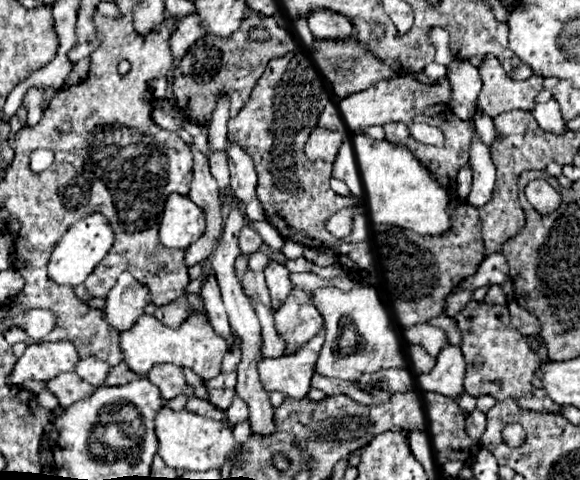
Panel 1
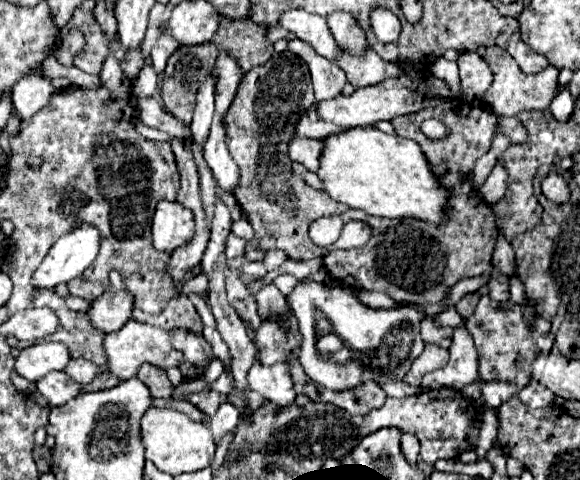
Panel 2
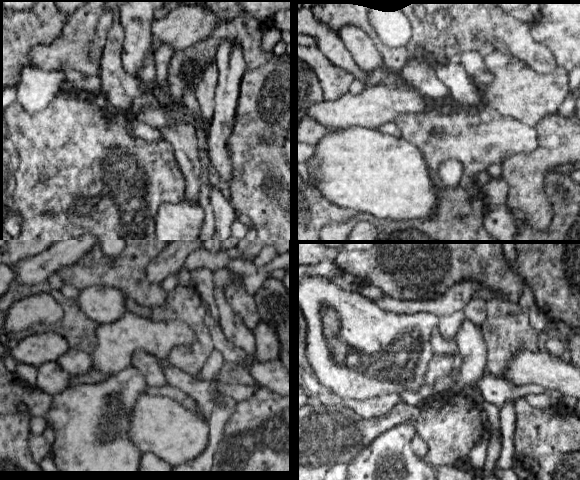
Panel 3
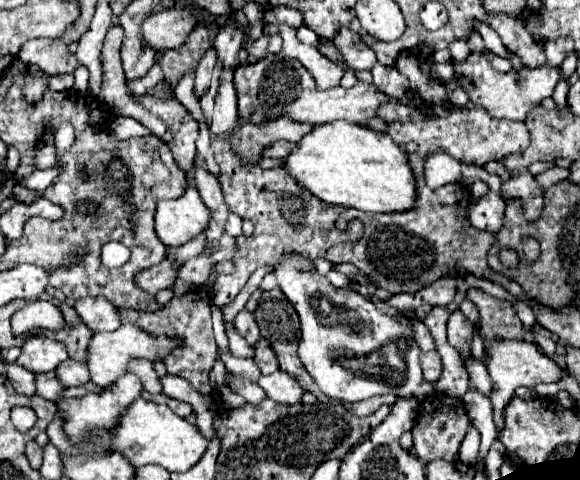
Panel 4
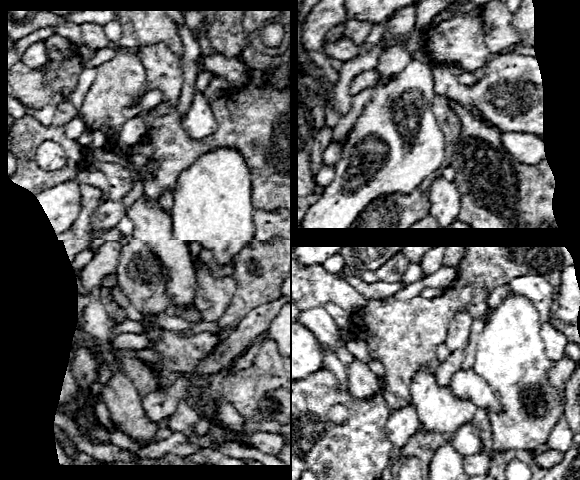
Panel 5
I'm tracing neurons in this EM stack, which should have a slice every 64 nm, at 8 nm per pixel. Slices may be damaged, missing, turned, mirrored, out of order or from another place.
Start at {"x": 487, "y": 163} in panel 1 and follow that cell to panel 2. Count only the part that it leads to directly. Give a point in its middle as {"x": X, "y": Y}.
{"x": 497, "y": 183}

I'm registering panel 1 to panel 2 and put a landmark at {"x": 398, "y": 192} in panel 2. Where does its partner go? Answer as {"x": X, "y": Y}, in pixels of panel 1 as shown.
{"x": 383, "y": 197}

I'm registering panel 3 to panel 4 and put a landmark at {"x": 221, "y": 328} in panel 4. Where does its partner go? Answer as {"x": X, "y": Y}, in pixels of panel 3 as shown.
{"x": 220, "y": 318}

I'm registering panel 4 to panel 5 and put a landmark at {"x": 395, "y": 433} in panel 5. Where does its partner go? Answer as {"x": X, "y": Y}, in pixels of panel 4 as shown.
{"x": 87, "y": 305}

